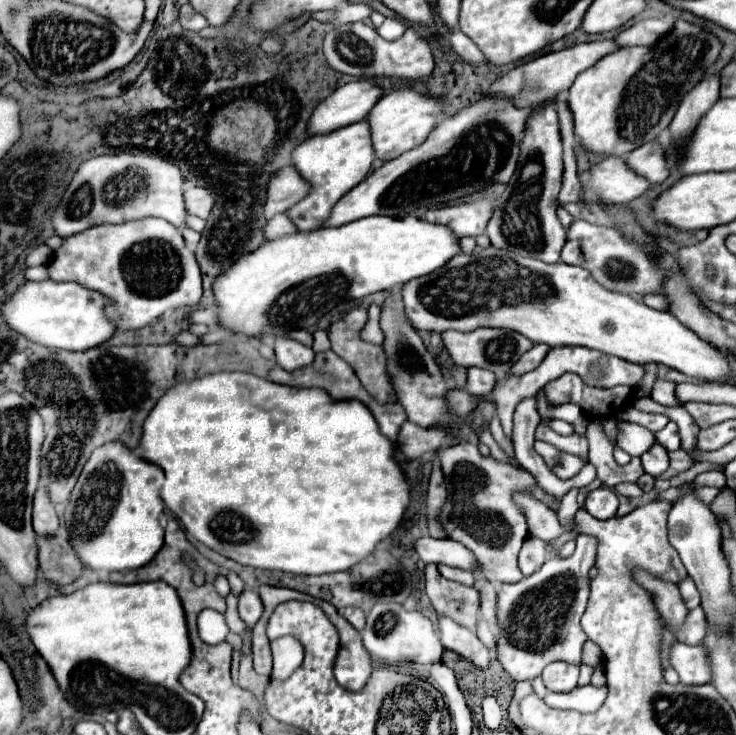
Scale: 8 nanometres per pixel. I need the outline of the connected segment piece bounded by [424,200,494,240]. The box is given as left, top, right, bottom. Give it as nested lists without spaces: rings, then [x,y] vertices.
[[[478,200],[472,204],[450,206],[440,210],[426,212],[424,220],[430,224],[442,224],[452,230],[452,234],[460,240],[464,236],[480,236],[492,216],[494,204],[490,200]]]

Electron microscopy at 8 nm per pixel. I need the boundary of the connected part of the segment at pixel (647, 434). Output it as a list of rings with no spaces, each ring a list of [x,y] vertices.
[[[616,420],[616,432],[616,446],[630,456],[642,456],[642,452],[650,450],[650,446],[654,444],[654,432],[628,420]]]

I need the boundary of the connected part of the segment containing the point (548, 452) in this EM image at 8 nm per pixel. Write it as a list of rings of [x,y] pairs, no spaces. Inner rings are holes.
[[[536,442],[536,444],[534,444],[534,450],[546,460],[546,464],[548,464],[548,466],[556,472],[556,476],[560,476],[562,480],[572,478],[572,476],[584,466],[584,462],[578,460],[576,456],[566,454],[566,452],[560,452],[560,450],[556,450],[554,446],[550,446],[550,444],[546,444],[546,442]]]

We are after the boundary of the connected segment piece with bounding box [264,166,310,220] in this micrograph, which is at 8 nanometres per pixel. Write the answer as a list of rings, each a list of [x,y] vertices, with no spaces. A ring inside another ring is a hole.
[[[292,166],[280,168],[268,182],[266,188],[266,204],[264,204],[264,218],[270,220],[272,216],[286,212],[286,208],[294,206],[302,196],[308,192],[308,184],[298,178],[298,172]]]

